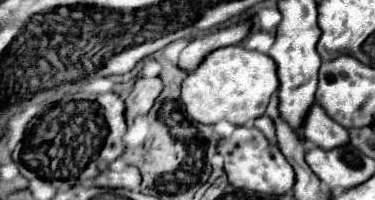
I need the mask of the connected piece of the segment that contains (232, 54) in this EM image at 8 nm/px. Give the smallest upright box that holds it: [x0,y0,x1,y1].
[181,44,279,126]

